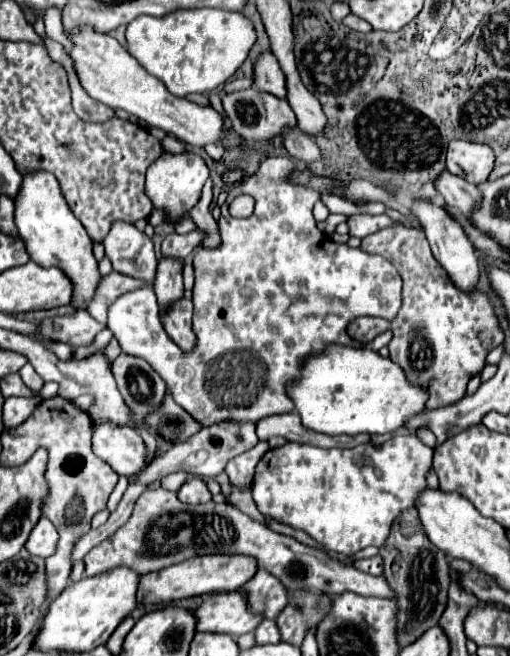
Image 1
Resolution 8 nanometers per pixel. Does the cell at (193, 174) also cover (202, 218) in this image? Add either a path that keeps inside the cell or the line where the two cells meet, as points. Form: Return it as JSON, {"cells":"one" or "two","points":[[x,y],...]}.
{"cells":"two","points":[[187,215],[188,212],[199,202],[204,184],[208,181],[208,178],[210,178]]}

